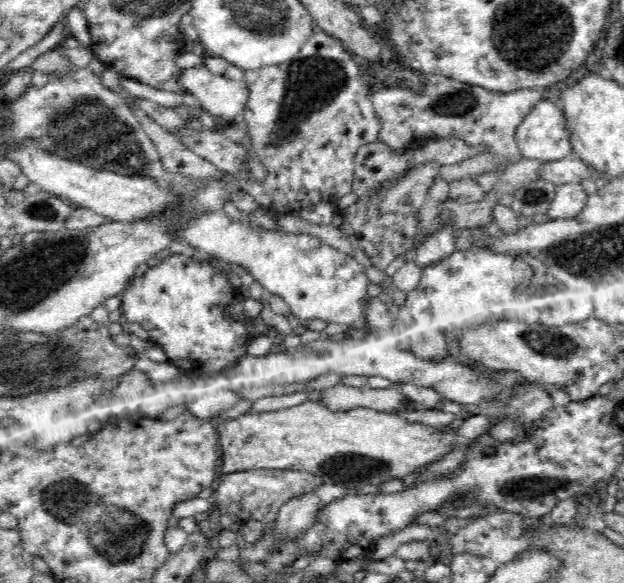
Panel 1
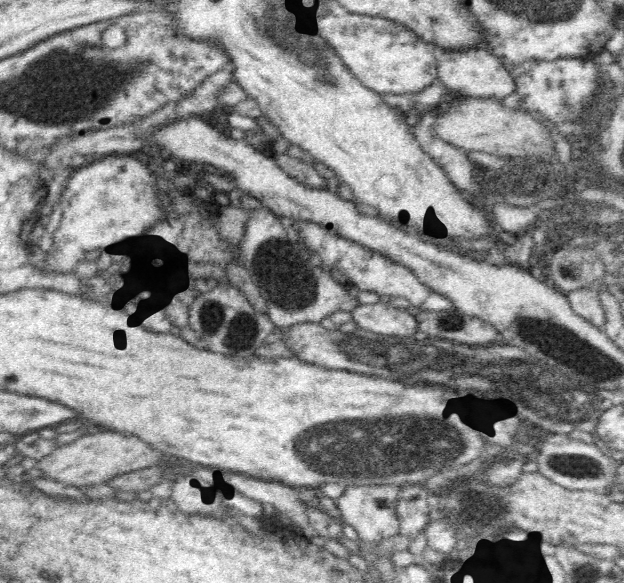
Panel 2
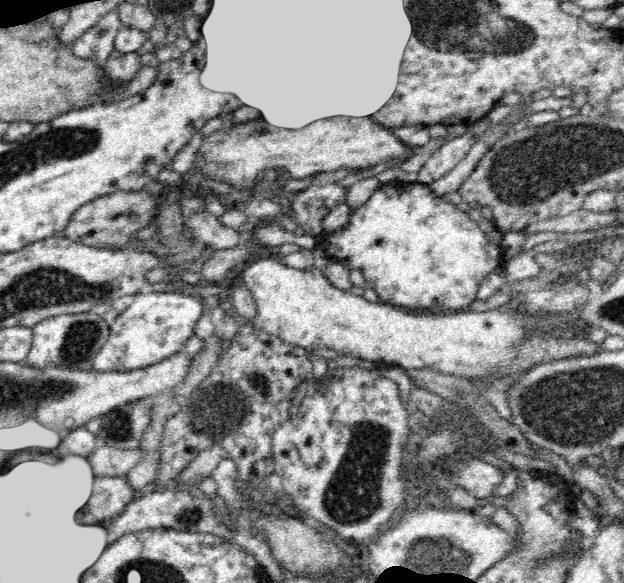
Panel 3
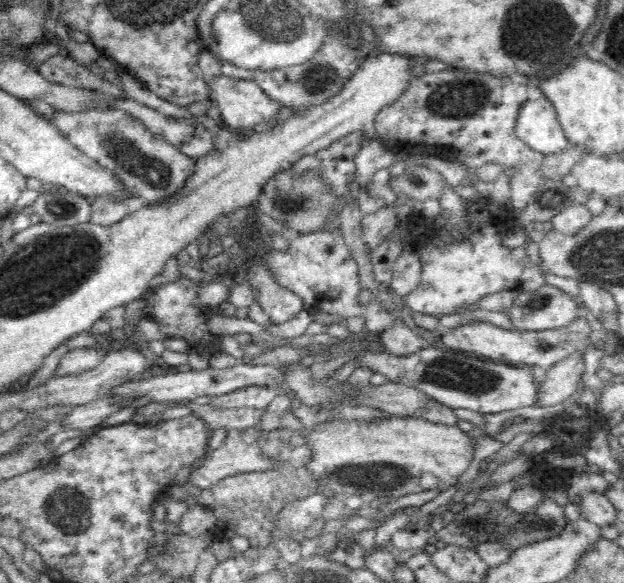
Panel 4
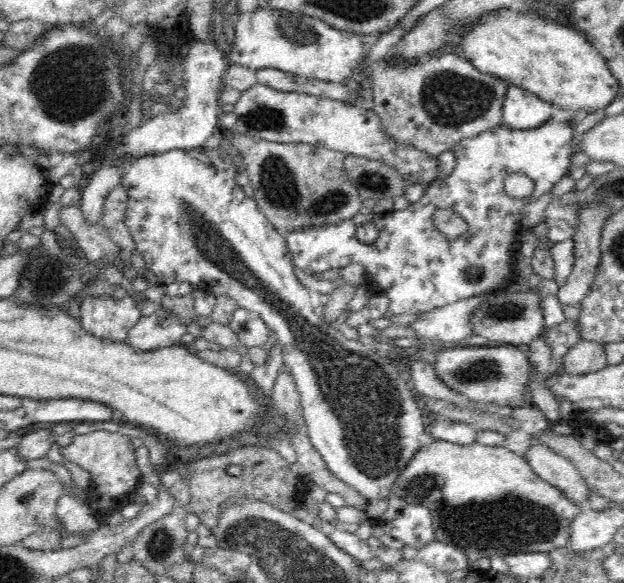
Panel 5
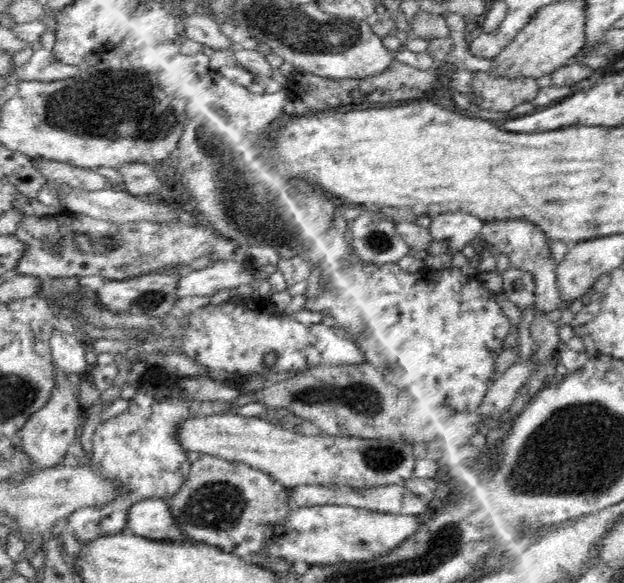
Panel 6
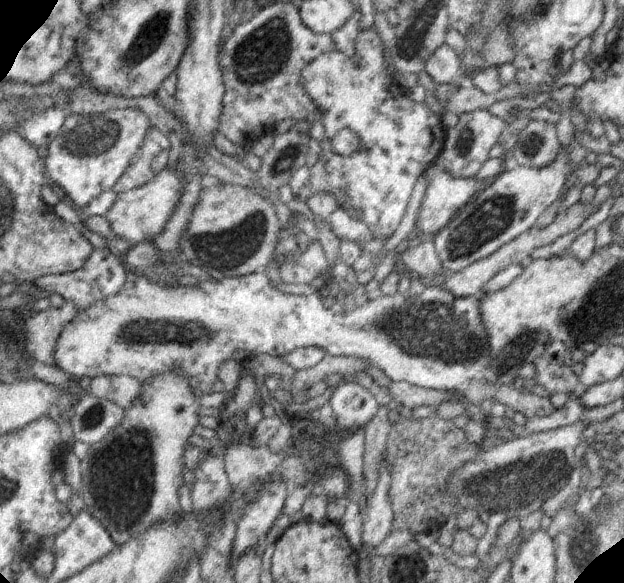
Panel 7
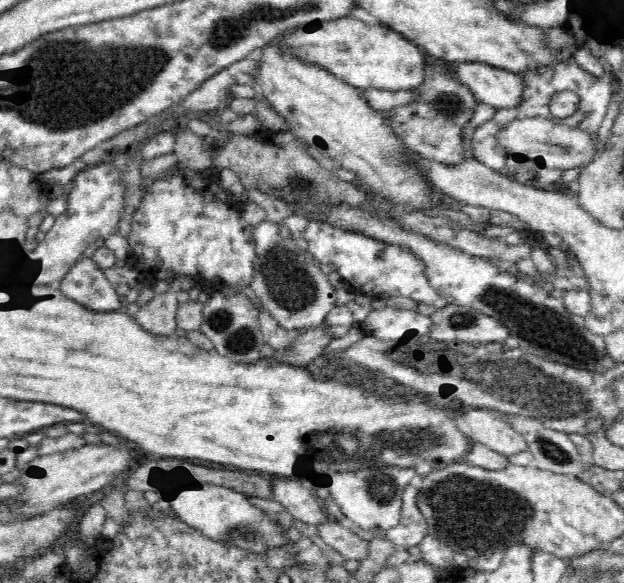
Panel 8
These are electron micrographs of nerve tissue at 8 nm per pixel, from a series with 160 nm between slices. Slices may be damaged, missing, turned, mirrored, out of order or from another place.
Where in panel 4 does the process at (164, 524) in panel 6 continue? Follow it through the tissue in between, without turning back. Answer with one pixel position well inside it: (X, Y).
(537, 124)

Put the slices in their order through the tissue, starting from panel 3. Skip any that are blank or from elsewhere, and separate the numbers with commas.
3, 1, 4, 7, 5, 6, 8, 2

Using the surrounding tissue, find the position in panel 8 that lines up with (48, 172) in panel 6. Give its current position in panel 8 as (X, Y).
(553, 461)

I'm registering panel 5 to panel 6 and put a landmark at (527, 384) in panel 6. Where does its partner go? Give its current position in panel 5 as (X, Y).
(115, 157)

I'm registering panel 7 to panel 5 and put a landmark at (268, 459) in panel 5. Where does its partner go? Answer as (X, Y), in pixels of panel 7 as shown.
(409, 435)

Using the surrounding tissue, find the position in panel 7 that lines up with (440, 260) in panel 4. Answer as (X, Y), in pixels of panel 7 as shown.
(373, 174)

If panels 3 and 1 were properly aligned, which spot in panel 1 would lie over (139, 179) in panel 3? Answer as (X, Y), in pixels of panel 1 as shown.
(462, 437)

